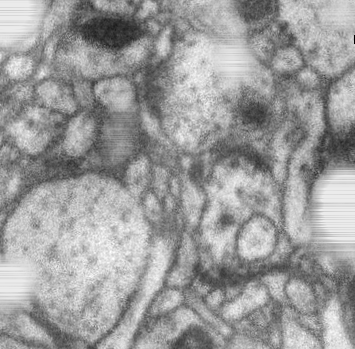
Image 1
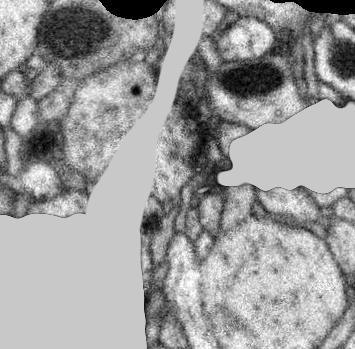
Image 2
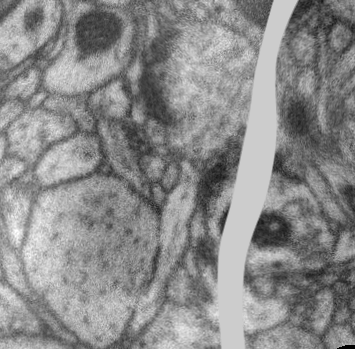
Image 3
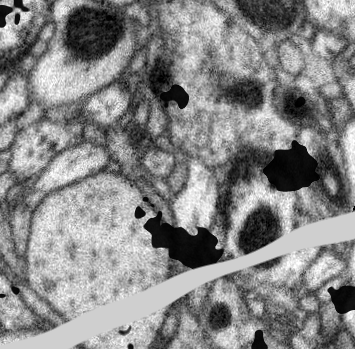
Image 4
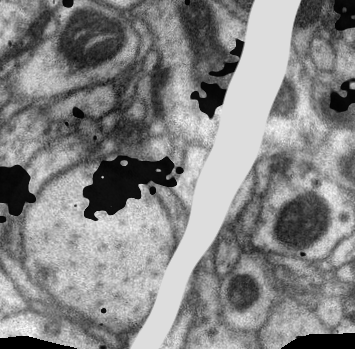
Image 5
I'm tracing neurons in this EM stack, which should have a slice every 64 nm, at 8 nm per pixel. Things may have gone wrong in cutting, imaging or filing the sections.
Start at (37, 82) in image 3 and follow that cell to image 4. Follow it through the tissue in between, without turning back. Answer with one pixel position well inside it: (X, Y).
(13, 101)

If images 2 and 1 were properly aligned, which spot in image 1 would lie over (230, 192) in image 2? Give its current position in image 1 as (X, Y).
(116, 148)

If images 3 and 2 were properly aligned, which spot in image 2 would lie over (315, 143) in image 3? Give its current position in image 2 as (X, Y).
(13, 167)

